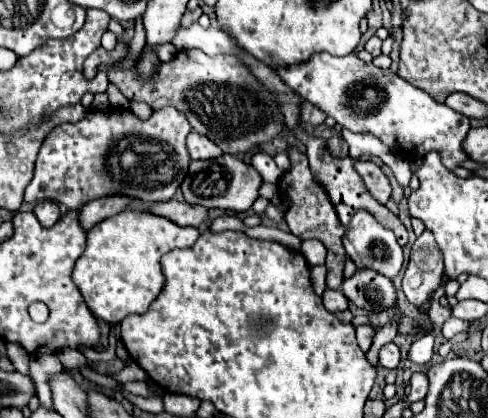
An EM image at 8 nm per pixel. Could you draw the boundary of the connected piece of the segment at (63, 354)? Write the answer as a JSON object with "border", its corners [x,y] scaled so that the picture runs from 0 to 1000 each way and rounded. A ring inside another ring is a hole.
{"border":[[[133,833],[133,837],[121,837],[117,852],[121,852],[125,871],[133,876],[133,885],[166,885],[166,880],[182,880],[178,856],[174,856],[162,837]]]}

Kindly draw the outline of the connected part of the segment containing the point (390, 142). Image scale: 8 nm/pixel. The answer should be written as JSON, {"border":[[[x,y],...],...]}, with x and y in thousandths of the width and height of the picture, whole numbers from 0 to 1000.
{"border":[[[650,124],[621,153],[576,153],[555,158],[555,167],[617,234],[686,282],[699,306],[764,321],[805,364],[822,359],[822,373],[834,368],[830,383],[838,388],[871,378],[879,364],[900,364],[908,397],[932,407],[945,388],[953,388],[953,378],[961,383],[949,359],[949,330],[965,311],[961,282],[891,244],[875,220],[850,211],[797,163],[785,167],[764,153],[748,153],[727,129],[691,139],[670,124]]]}

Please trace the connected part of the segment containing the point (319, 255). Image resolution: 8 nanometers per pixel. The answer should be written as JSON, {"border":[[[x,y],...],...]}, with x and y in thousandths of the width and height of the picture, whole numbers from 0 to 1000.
{"border":[[[621,574],[617,584],[617,608],[625,612],[625,622],[645,636],[645,632],[666,632],[666,589],[654,574]]]}

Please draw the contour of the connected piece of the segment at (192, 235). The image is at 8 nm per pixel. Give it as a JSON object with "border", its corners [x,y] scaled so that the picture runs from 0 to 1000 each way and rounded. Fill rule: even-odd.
{"border":[[[252,502],[178,555],[178,593],[154,627],[150,675],[170,699],[178,732],[199,761],[244,775],[264,751],[301,746],[305,727],[330,699],[338,670],[326,636],[330,612],[359,593],[395,589],[408,560],[404,545],[367,541],[314,507]]]}

